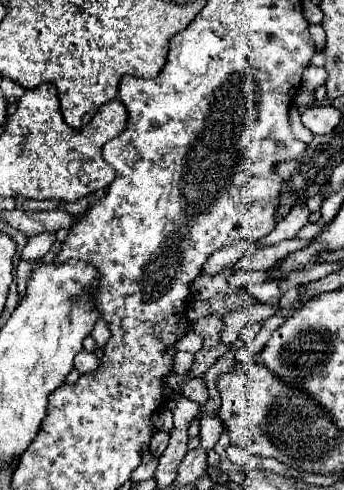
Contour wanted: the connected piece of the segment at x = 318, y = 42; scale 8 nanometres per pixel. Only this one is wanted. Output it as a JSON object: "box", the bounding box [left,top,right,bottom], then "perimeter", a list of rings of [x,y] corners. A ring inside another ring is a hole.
{"box":[309,24,326,50],"perimeter":[[[310,24],[309,31],[315,46],[322,50],[326,44],[326,34],[320,24]]]}

